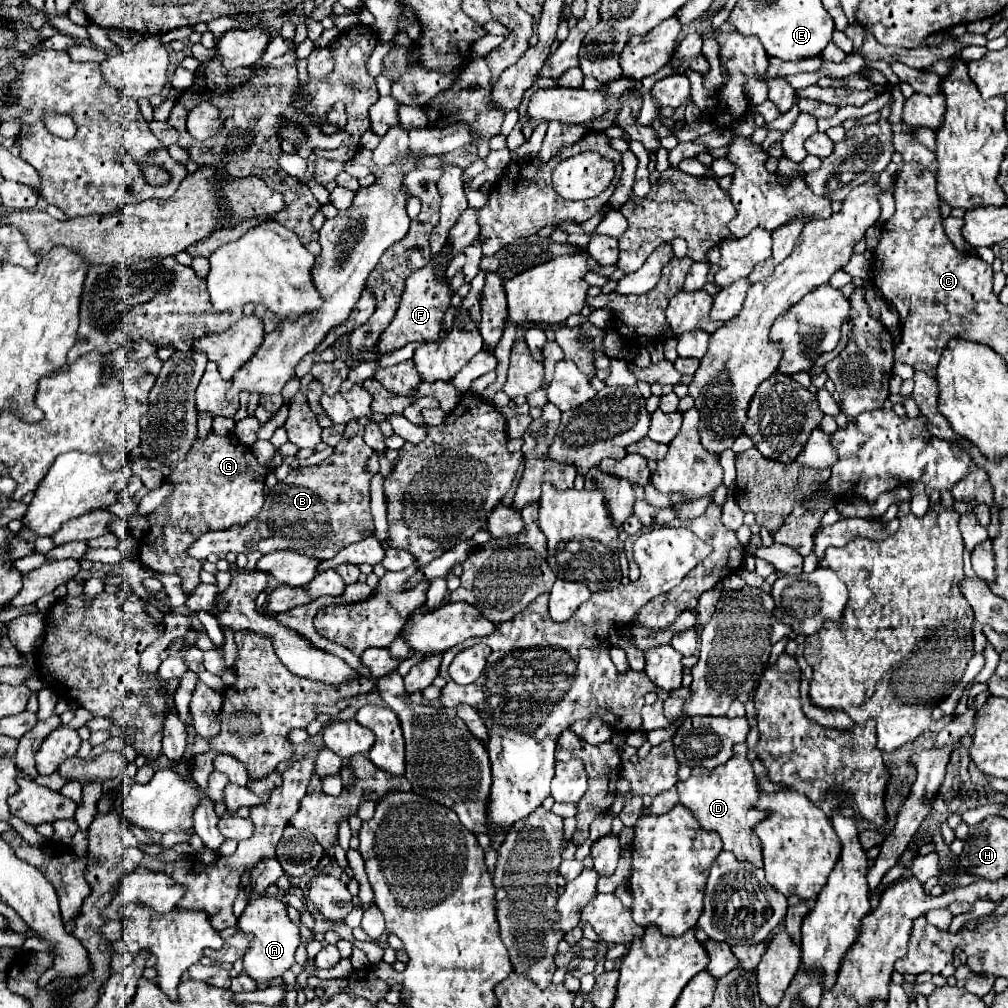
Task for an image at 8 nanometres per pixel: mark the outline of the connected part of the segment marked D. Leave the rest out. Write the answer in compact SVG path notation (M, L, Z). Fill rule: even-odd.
M733 756L729 762L719 766L717 770L705 770L701 766L693 768L691 776L685 782L677 784L679 800L685 808L691 810L695 820L703 830L713 830L723 840L723 850L729 850L737 856L737 860L749 860L757 868L763 866L761 856L761 840L753 834L753 826L757 820L757 810L753 802L759 798L759 786L755 782L755 774L751 762L747 758Z

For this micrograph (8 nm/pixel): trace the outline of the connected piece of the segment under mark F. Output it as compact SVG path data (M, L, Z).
M431 260L429 266L413 272L405 280L405 288L401 292L397 314L395 314L393 322L385 328L385 334L381 334L381 338L379 338L379 344L377 344L379 354L399 350L399 348L407 346L409 342L435 342L435 340L439 340L441 318L445 316L445 310L449 308L453 294L449 294L447 282L437 282L433 278L433 274L437 274L437 266L439 264L435 260Z

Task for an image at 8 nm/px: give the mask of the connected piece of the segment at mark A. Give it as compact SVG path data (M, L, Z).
M263 896L263 898L251 900L243 916L239 918L237 926L241 932L253 934L253 944L249 946L249 952L243 956L243 966L245 966L245 974L253 978L259 990L263 990L265 986L271 986L273 978L283 976L283 972L295 964L295 950L301 944L299 926L289 920L285 904L279 902L277 898Z

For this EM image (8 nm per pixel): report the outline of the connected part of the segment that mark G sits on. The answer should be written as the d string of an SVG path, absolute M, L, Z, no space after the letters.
M209 434L205 442L195 442L183 462L169 468L173 494L149 514L149 532L139 542L139 560L155 570L179 574L183 592L189 596L199 584L197 560L187 554L201 534L209 530L227 530L231 526L249 524L263 508L267 468L257 462L253 452L239 444L233 436Z

